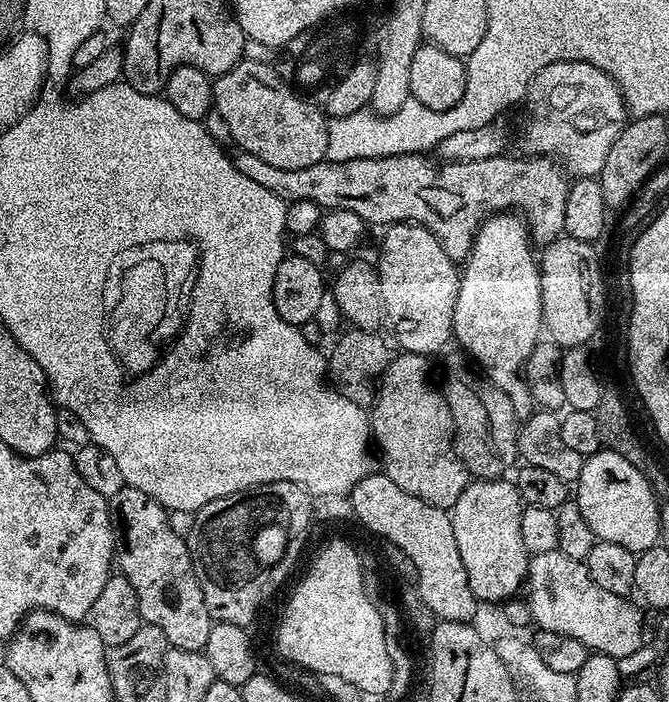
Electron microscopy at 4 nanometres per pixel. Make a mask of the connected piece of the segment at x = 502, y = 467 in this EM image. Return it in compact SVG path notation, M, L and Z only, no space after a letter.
M452 364L442 380L442 391L450 406L452 438L456 442L456 453L469 477L478 480L499 480L513 471L512 463L517 463L516 434L518 421L510 398L488 381L475 367Z

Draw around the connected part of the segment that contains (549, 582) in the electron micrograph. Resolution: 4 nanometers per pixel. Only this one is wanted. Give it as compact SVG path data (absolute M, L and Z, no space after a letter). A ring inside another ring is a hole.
M558 550L550 554L538 554L528 562L526 577L526 601L537 629L556 631L577 639L593 653L604 653L619 660L642 643L640 637L640 612L631 599L602 590L588 573L583 560L563 556ZM584 596L588 609L584 612Z

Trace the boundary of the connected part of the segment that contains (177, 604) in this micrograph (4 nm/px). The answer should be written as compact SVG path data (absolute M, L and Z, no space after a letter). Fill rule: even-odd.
M120 486L113 496L107 497L107 501L110 522L116 539L114 564L119 575L127 578L130 586L134 586L141 621L158 626L158 630L162 630L162 634L166 634L171 647L191 652L203 652L206 638L210 638L210 630L214 621L206 610L206 602L202 598L202 590L198 586L198 578L190 558L187 539L174 534L174 529L170 527L168 509L162 507L158 502L154 502L154 498L150 498L150 494L142 494L142 490L127 486Z

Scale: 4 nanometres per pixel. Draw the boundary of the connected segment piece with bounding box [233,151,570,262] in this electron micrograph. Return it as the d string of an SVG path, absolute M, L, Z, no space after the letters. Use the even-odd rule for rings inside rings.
M237 151L233 160L235 168L246 178L253 179L287 204L308 201L322 210L352 211L365 225L421 224L442 242L442 250L452 260L464 262L472 253L477 230L489 216L519 210L533 241L540 246L554 242L564 232L570 183L565 169L547 156L520 156L505 154L474 162L437 162L427 160L427 155L411 152L346 162L325 160L301 170L279 169L249 152Z

